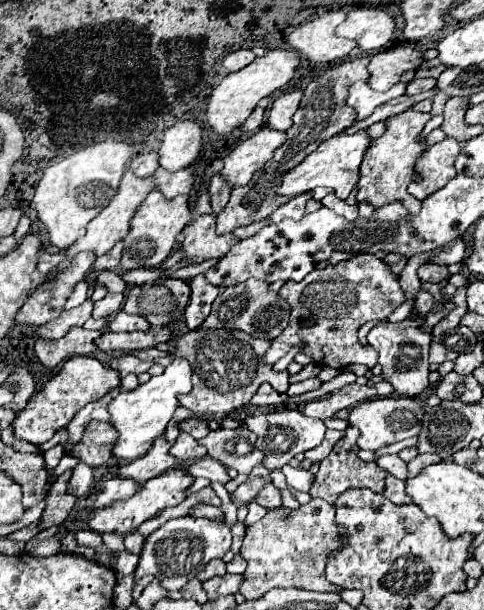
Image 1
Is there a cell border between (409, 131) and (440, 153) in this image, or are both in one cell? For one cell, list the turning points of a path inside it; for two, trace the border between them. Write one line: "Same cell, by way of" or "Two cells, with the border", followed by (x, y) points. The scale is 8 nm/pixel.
Two cells, with the border (422, 201), (411, 196), (408, 187), (414, 181), (420, 181), (420, 174), (417, 172), (416, 165), (428, 148)

